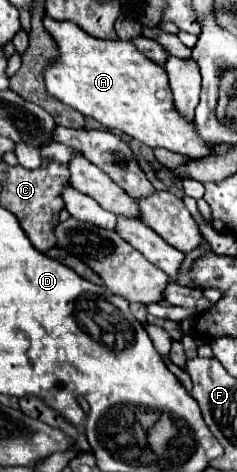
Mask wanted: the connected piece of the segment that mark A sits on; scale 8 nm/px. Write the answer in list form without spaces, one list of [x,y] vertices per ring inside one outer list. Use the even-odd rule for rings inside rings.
[[[48,16],[42,22],[58,46],[58,56],[44,68],[50,96],[72,106],[82,116],[98,120],[108,130],[128,134],[150,148],[160,146],[192,158],[210,154],[210,148],[194,134],[194,124],[174,110],[164,66],[148,60],[132,42],[100,40],[80,30],[74,22],[60,22]]]

